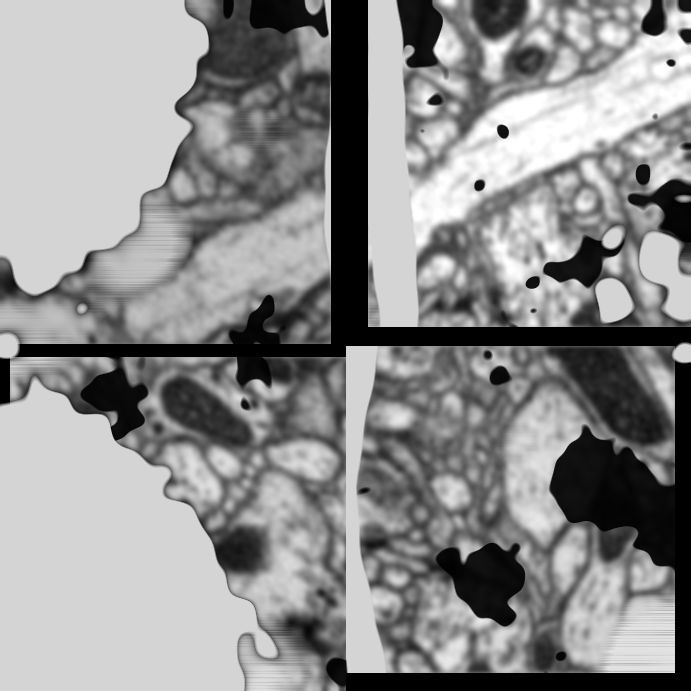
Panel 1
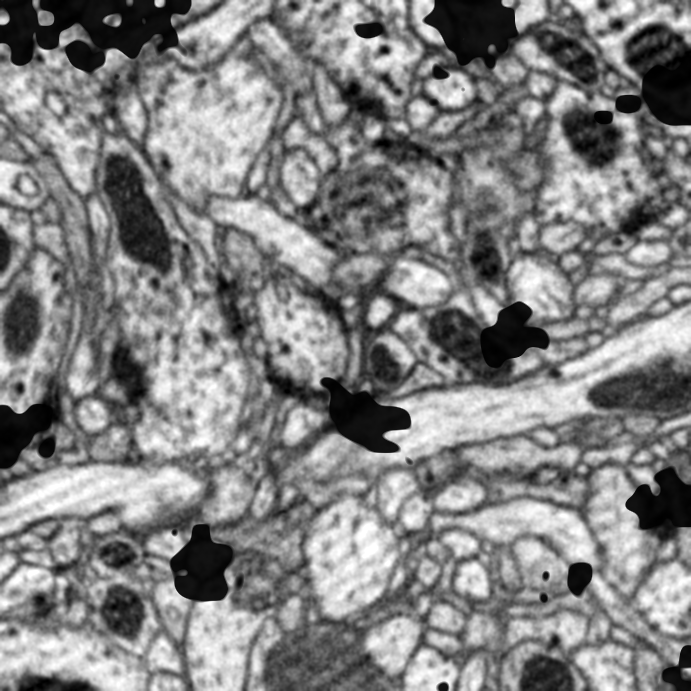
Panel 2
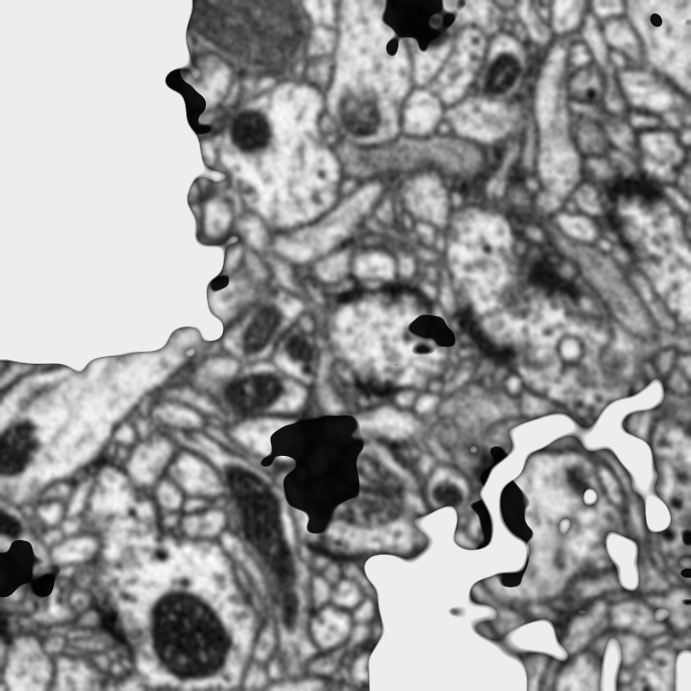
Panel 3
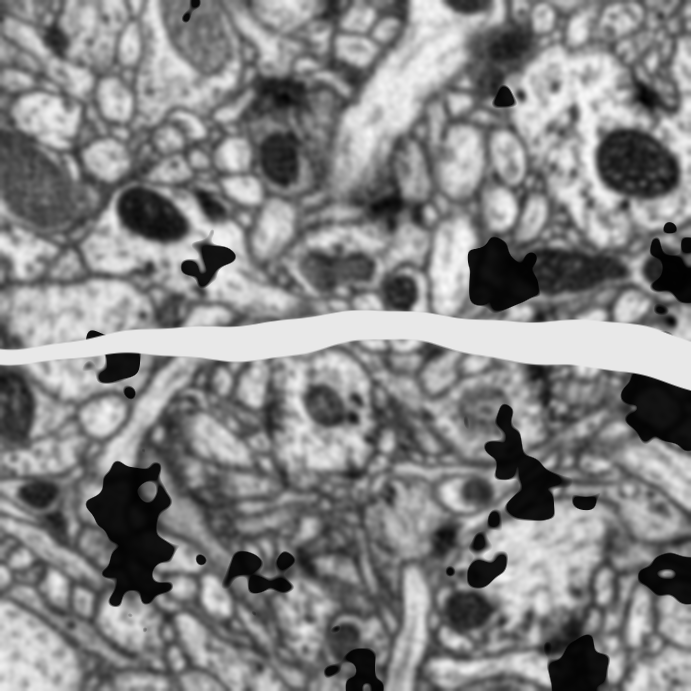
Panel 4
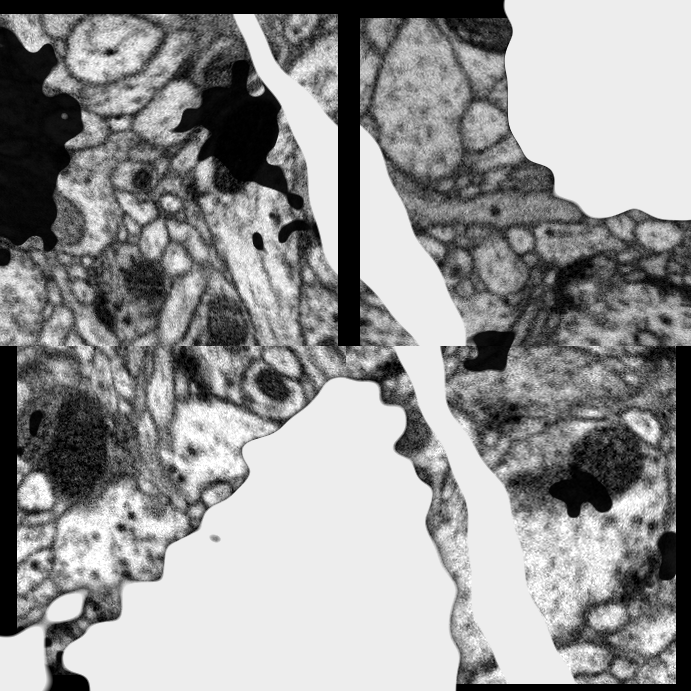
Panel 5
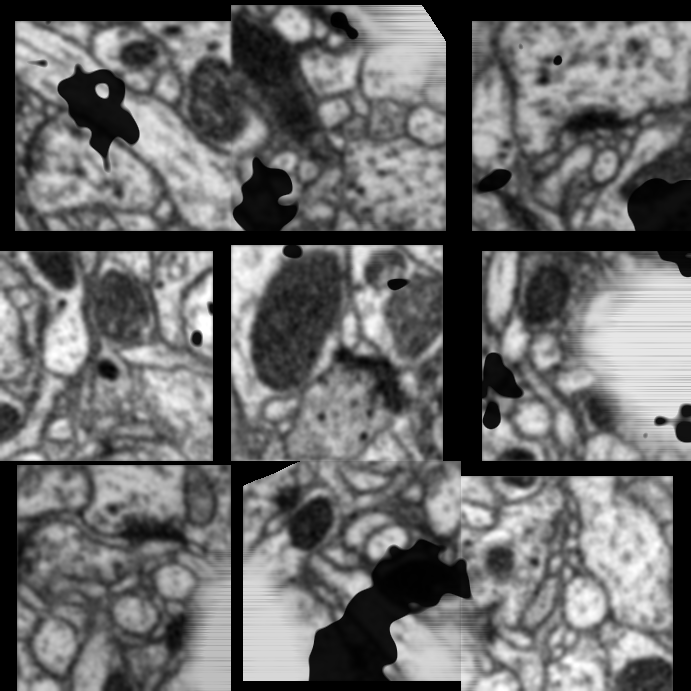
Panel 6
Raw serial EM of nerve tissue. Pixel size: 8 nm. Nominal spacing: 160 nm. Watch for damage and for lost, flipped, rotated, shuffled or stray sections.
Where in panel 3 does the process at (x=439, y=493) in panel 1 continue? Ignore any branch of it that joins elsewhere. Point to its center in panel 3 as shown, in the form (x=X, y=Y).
(x=447, y=490)

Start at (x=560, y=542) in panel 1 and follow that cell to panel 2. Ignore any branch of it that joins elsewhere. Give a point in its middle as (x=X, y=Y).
(x=205, y=40)

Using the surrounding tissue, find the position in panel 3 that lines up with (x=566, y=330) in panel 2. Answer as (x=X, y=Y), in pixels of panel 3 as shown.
(x=146, y=433)

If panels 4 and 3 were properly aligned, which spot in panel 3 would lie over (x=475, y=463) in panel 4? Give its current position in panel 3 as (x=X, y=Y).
(x=416, y=489)

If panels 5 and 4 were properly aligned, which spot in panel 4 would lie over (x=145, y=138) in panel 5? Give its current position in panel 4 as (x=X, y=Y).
(x=135, y=140)

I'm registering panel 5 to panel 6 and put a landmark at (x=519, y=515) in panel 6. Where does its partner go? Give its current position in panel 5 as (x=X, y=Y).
(x=490, y=238)

